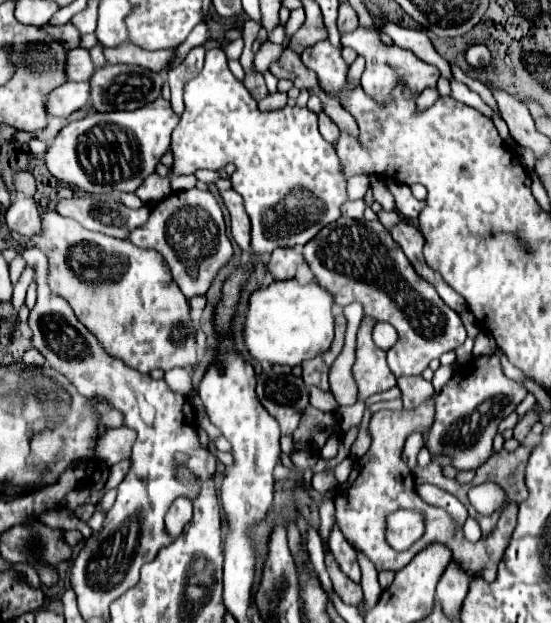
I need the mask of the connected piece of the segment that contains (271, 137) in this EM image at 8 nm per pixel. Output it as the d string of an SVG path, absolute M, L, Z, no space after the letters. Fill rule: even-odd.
M214 48L206 54L202 72L192 78L184 88L184 114L172 132L174 164L166 176L152 174L136 190L144 202L158 202L170 194L170 178L182 174L194 174L200 168L220 170L226 164L234 164L236 172L232 174L234 190L244 198L244 208L252 220L252 250L256 254L272 252L276 248L288 248L296 244L310 242L318 230L340 216L340 206L346 198L346 178L340 174L340 160L334 146L330 146L318 130L318 116L308 108L282 108L276 112L260 112L256 100L250 96L246 86L234 78L226 64L226 56L220 48Z

